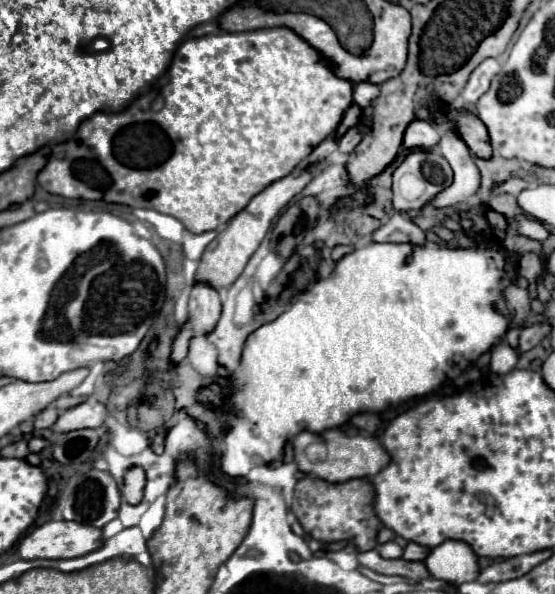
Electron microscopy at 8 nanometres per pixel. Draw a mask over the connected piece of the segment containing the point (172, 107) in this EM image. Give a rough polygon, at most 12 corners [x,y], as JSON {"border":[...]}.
{"border":[[287,27],[187,39],[37,183],[225,225],[341,123]]}

